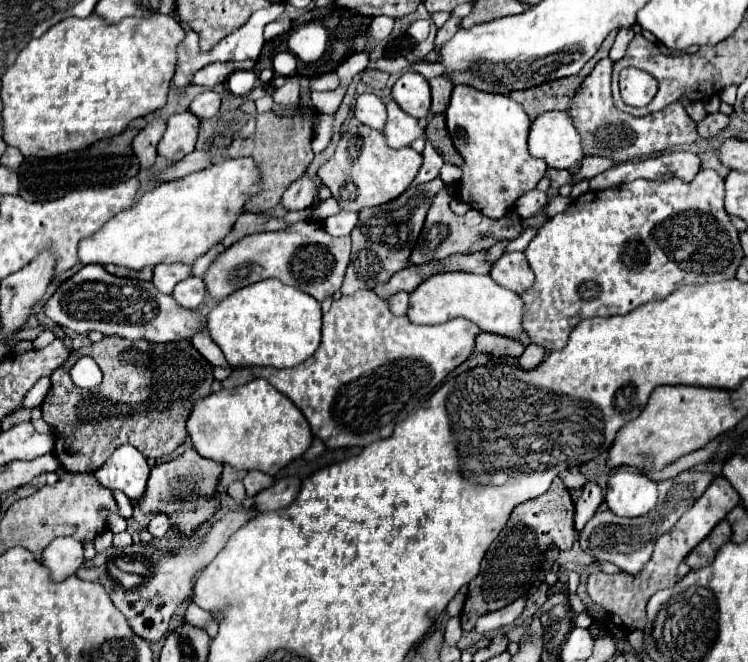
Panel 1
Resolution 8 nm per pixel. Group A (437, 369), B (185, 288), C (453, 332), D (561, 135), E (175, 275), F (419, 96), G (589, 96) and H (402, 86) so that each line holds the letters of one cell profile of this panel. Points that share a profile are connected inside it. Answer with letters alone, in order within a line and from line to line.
A C
B
D
E
F H
G

